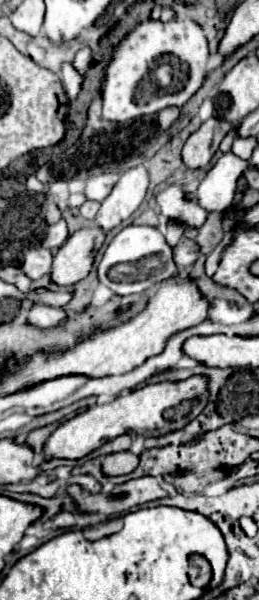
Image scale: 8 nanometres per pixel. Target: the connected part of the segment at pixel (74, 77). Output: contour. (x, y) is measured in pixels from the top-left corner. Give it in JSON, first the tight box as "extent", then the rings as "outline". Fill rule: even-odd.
{"extent":[60,64,82,100],"outline":[[[64,64],[62,66],[62,72],[60,72],[60,78],[62,78],[62,84],[64,84],[64,90],[66,90],[68,100],[76,100],[80,88],[82,88],[80,74],[72,68],[72,64]]]}

